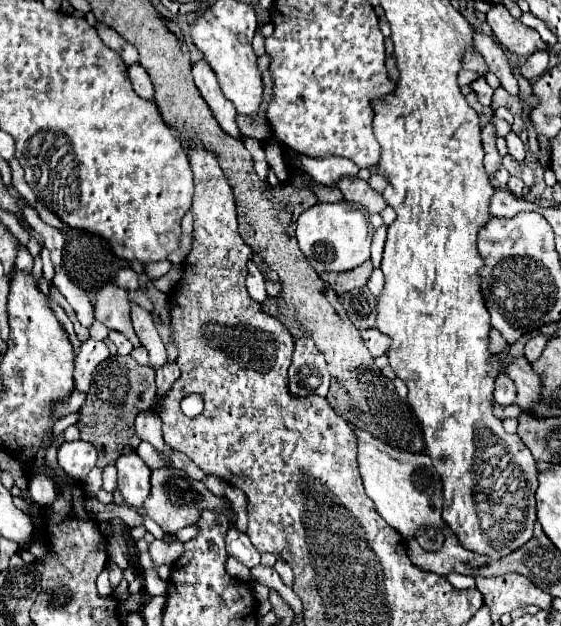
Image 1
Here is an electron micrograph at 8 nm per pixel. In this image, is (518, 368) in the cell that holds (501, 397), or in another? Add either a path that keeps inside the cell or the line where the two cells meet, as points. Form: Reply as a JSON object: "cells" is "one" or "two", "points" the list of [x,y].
{"cells":"two","points":[[504,372],[505,375],[516,385],[516,403]]}

